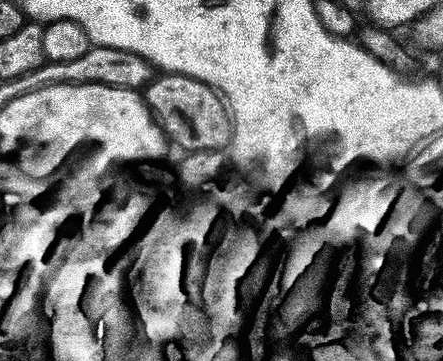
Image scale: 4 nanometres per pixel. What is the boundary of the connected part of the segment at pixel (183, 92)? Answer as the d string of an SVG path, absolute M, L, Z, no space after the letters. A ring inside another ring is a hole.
M158 73L144 87L146 108L154 115L158 122L158 128L166 135L171 144L182 147L183 152L188 151L222 151L230 145L230 113L226 104L222 102L222 96L208 86L204 81L187 75L175 75L173 73Z

